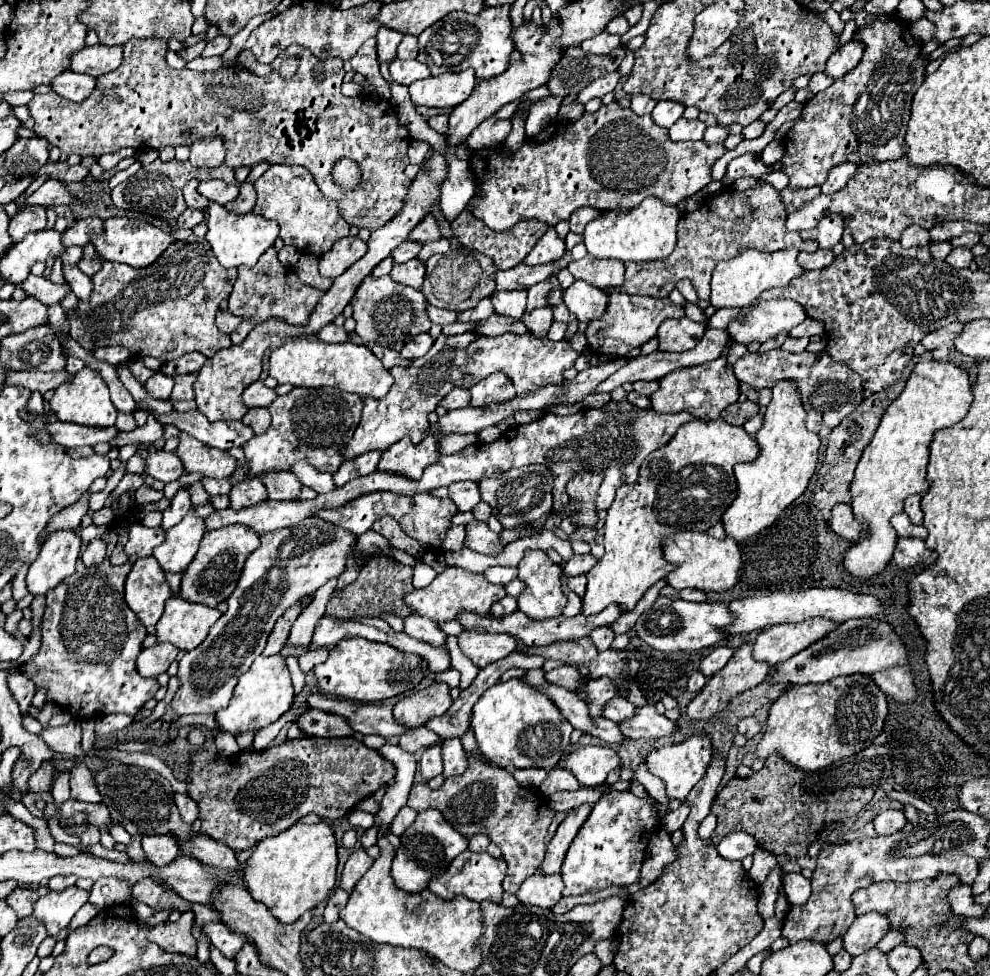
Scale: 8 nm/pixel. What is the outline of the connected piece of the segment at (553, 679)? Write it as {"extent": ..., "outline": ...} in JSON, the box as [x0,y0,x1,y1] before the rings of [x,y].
{"extent":[544,666,586,690],"outline":[[[560,666],[560,668],[554,668],[550,672],[544,672],[544,678],[550,682],[550,684],[556,684],[556,686],[562,686],[566,690],[576,690],[578,686],[586,684],[586,680],[572,668],[572,666]]]}

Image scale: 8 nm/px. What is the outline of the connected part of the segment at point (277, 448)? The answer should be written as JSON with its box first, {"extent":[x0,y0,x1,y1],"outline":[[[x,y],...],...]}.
{"extent":[202,388,362,496],"outline":[[[294,388],[286,396],[278,396],[268,410],[272,414],[270,428],[244,444],[248,468],[238,466],[234,476],[224,480],[204,478],[202,484],[210,496],[228,494],[230,482],[240,482],[246,476],[256,478],[272,470],[288,470],[296,460],[308,460],[316,470],[334,474],[342,464],[340,450],[348,444],[360,422],[362,398],[338,388]]]}

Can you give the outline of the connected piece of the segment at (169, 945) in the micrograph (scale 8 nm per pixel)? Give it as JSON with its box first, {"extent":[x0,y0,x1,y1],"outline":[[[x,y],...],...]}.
{"extent":[148,912,196,956],"outline":[[[186,912],[180,916],[178,922],[164,922],[158,924],[150,930],[148,938],[150,942],[158,944],[162,950],[172,952],[172,954],[186,954],[186,956],[196,956],[196,940],[190,932],[192,928],[194,914]]]}

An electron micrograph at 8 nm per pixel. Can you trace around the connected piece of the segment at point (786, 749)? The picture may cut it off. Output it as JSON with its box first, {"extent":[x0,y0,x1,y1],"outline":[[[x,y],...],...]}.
{"extent":[756,674,886,772],"outline":[[[854,674],[834,678],[826,684],[790,686],[770,706],[766,732],[756,748],[758,758],[768,758],[772,752],[780,752],[788,762],[806,772],[822,770],[836,760],[868,748],[880,734],[886,714],[886,696],[870,676]]]}

